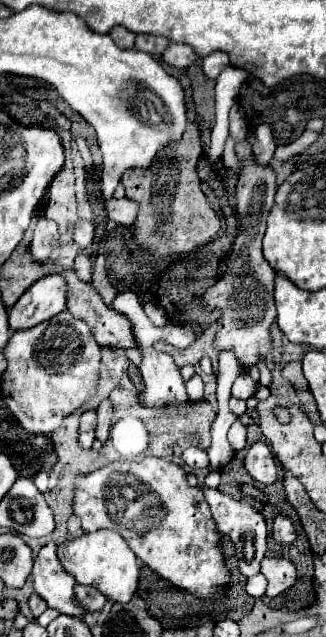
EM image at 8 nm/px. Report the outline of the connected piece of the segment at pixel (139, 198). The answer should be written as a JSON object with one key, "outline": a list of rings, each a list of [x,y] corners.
{"outline":[[[187,119],[185,133],[181,141],[173,147],[165,147],[161,155],[147,169],[129,169],[123,173],[121,183],[127,191],[127,199],[139,203],[139,215],[133,225],[135,241],[149,249],[157,257],[189,253],[195,247],[213,239],[221,227],[219,217],[207,203],[205,193],[201,193],[197,177],[197,161],[203,153],[199,141],[199,129],[195,119]]]}

